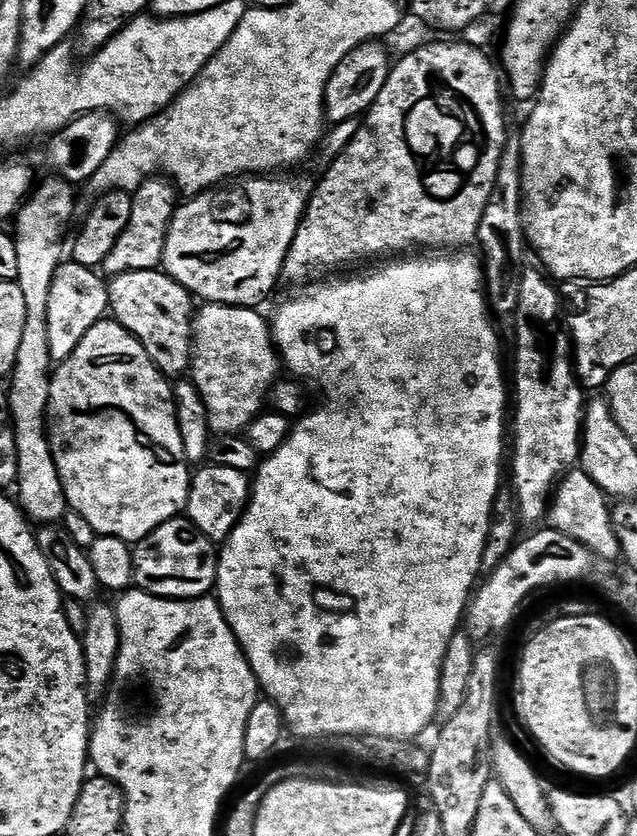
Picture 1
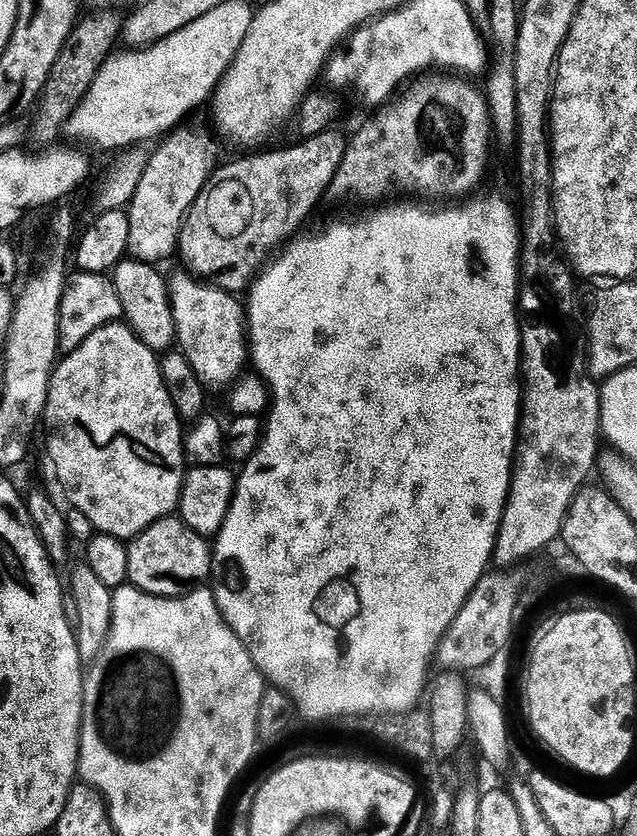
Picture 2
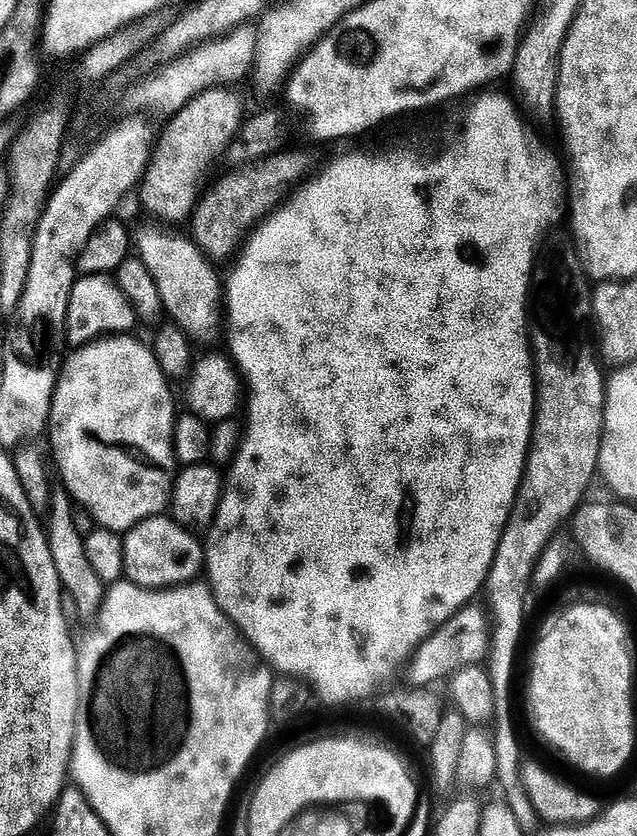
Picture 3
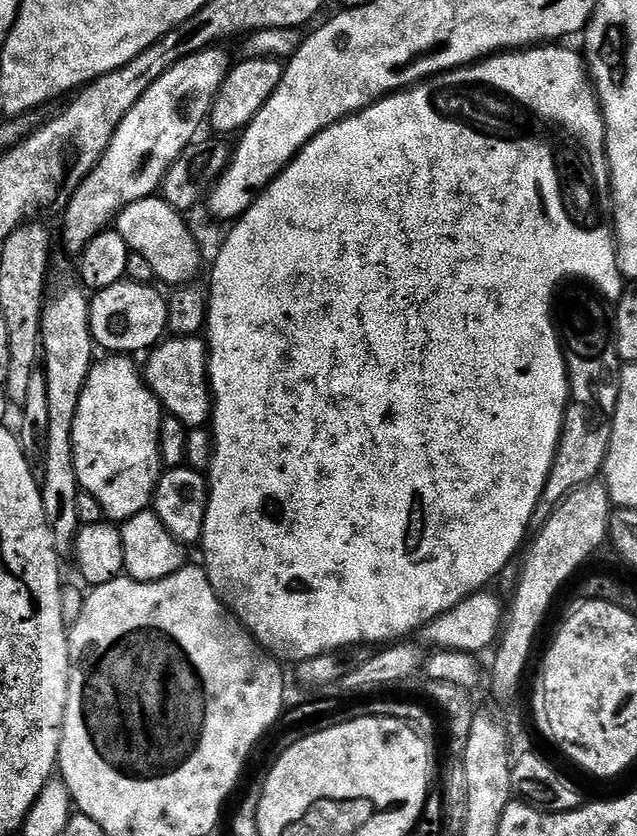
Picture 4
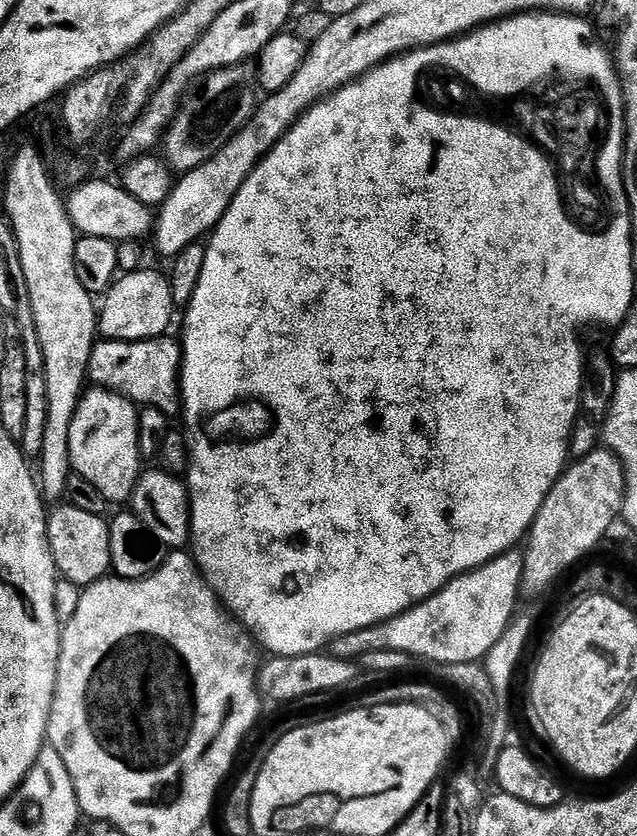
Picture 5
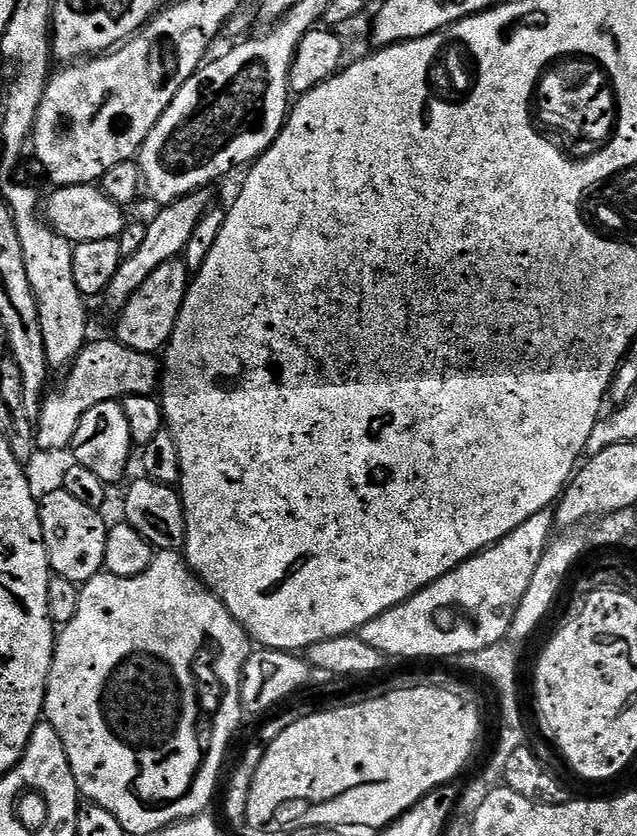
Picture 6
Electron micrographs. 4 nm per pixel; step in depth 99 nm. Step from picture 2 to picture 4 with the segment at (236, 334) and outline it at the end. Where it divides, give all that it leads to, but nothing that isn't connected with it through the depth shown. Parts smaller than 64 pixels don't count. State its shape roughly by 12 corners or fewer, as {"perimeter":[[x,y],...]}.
{"perimeter":[[163,195],[114,221],[157,281],[188,286],[202,257],[193,229]]}

